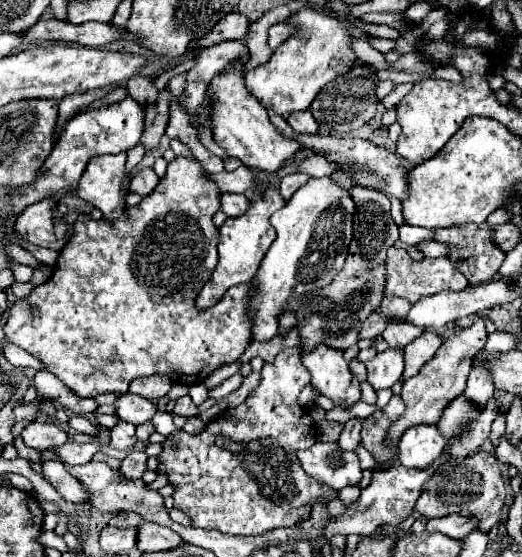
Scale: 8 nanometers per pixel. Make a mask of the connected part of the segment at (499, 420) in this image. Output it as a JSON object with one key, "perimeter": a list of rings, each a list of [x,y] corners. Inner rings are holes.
{"perimeter":[[[500,411],[492,424],[491,433],[489,437],[494,447],[497,447],[497,443],[499,442],[499,437],[501,437],[501,435],[505,433],[506,429],[505,419],[506,419],[506,413],[504,411]]]}

